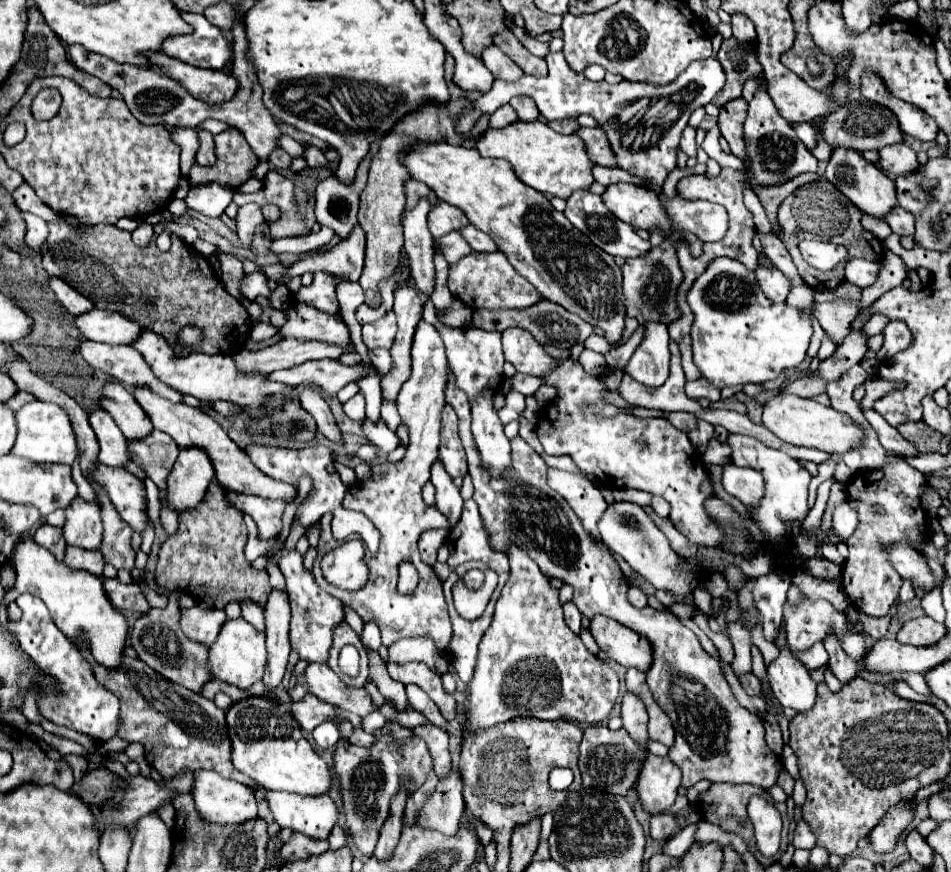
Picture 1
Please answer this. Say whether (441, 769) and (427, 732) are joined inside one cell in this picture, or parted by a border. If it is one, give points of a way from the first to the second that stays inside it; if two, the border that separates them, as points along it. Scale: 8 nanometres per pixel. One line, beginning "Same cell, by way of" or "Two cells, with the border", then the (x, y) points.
Same cell, by way of (438, 751)

